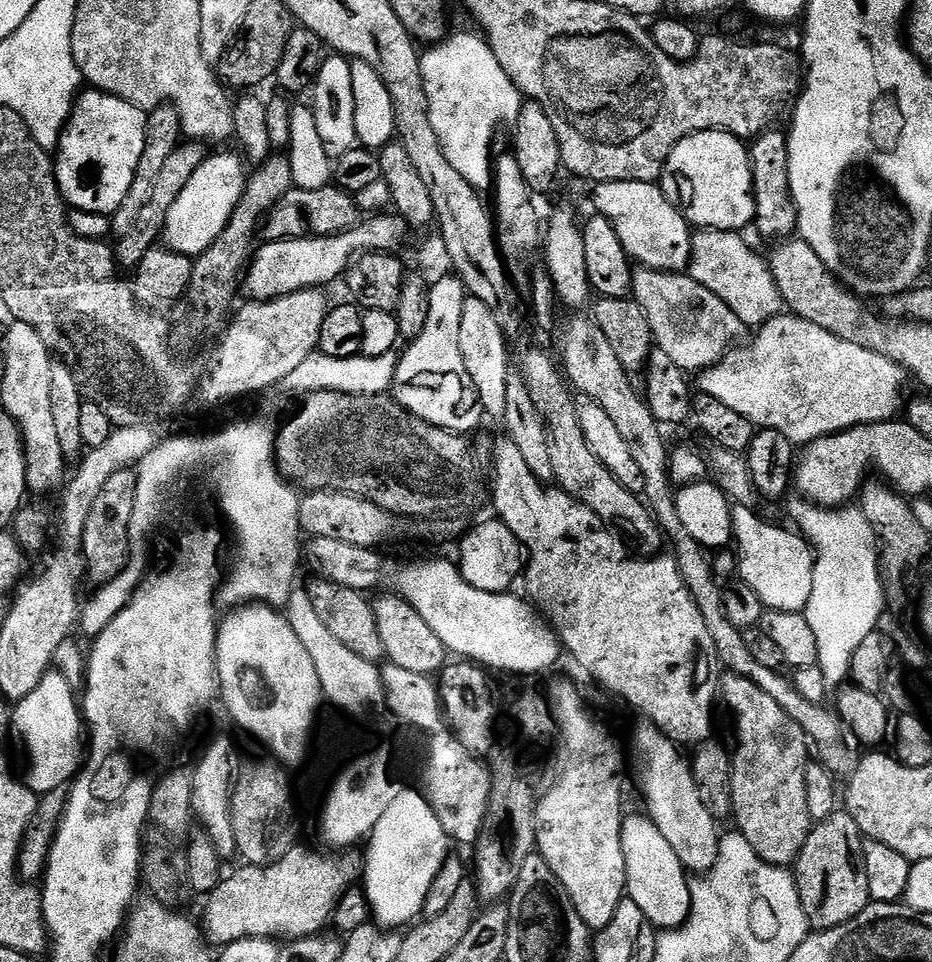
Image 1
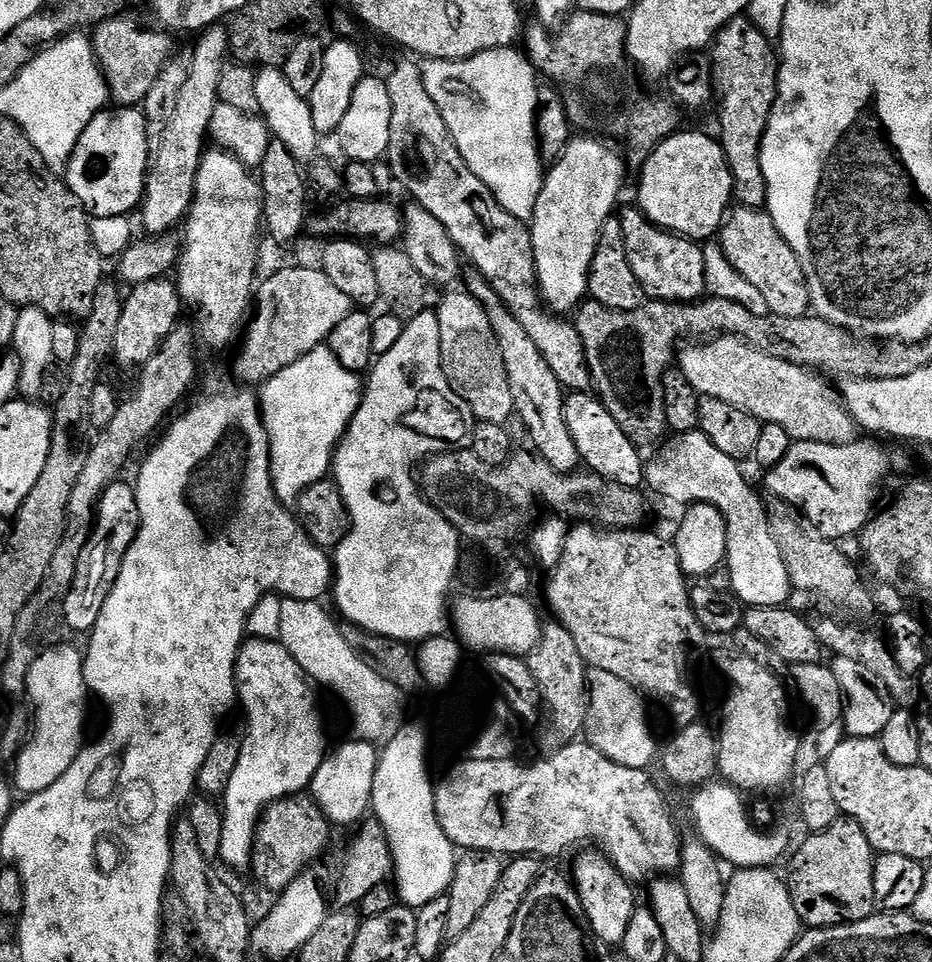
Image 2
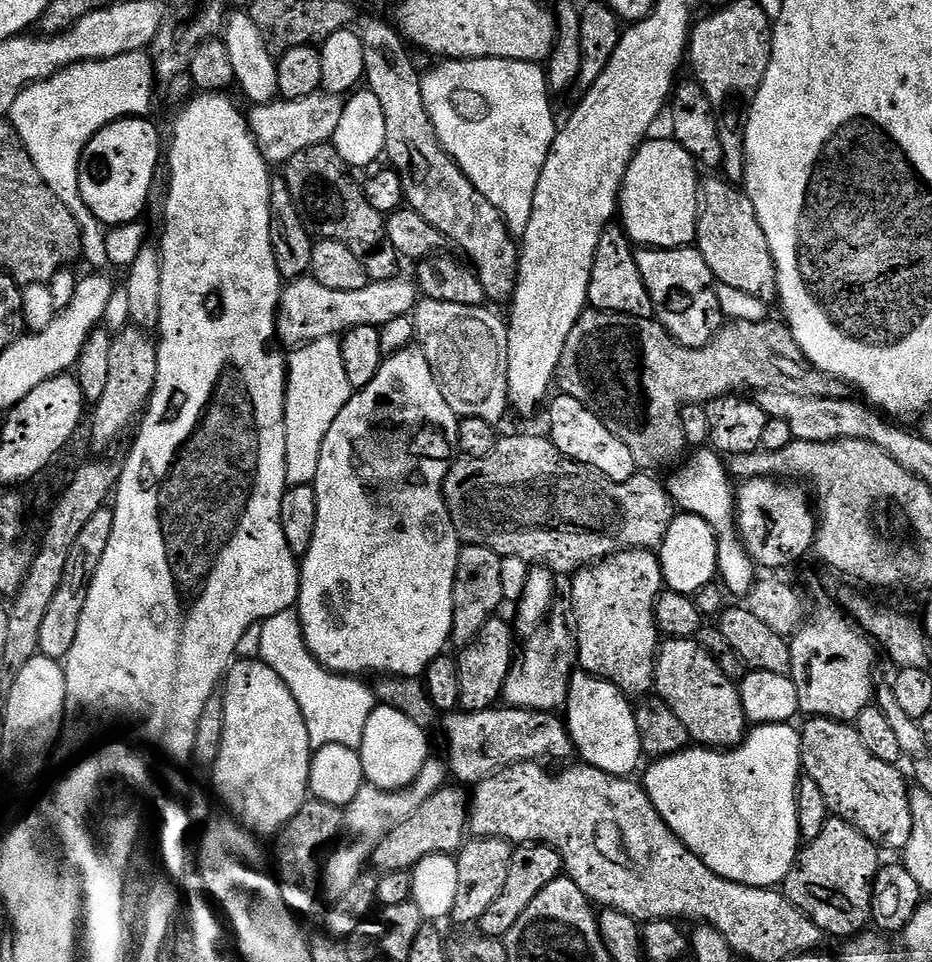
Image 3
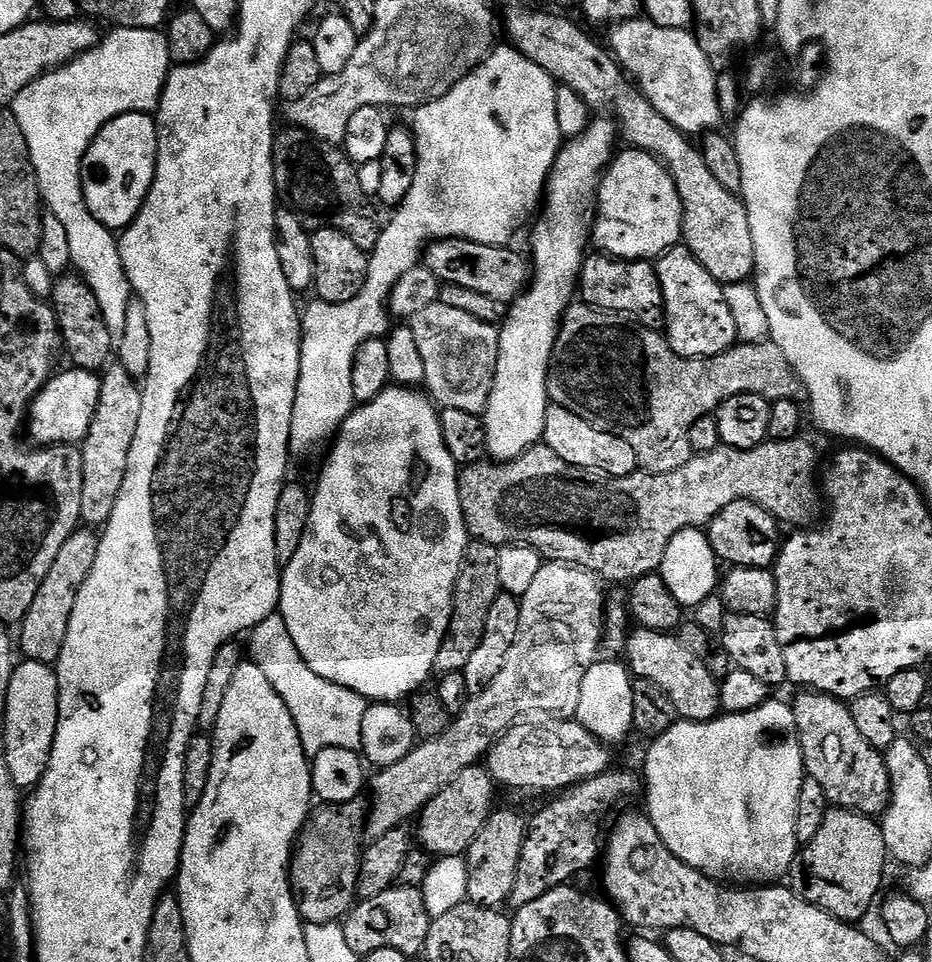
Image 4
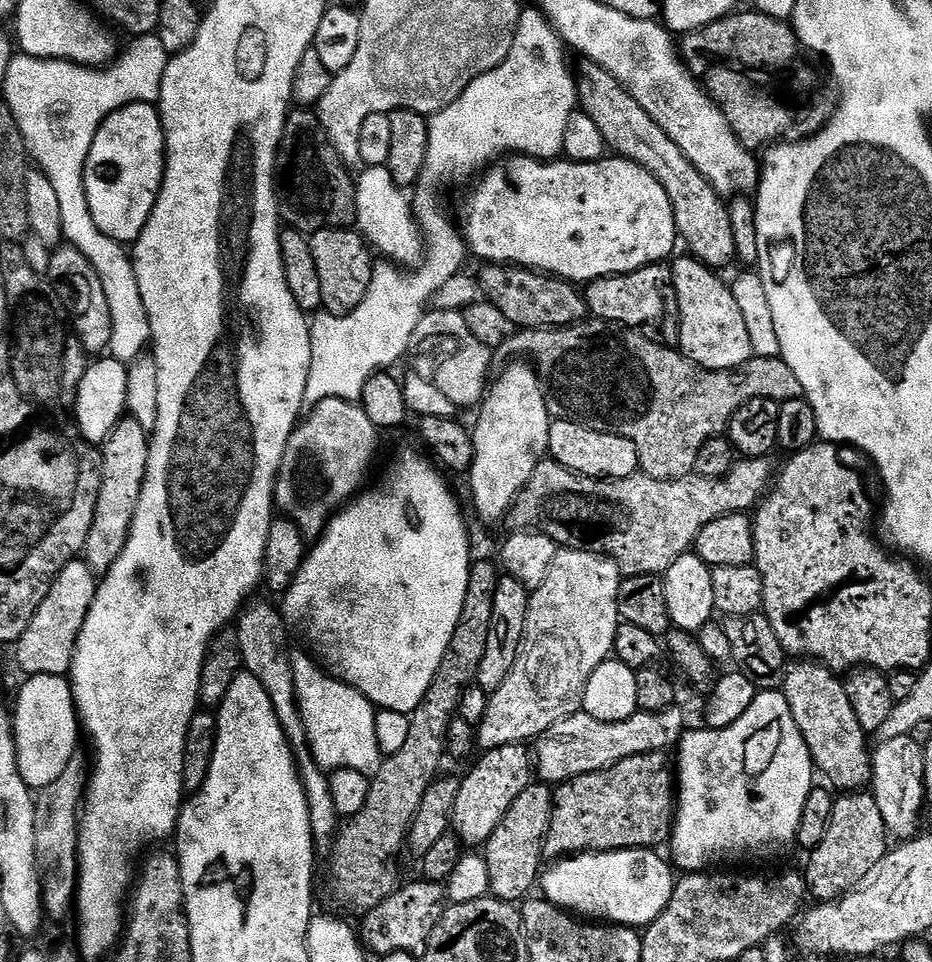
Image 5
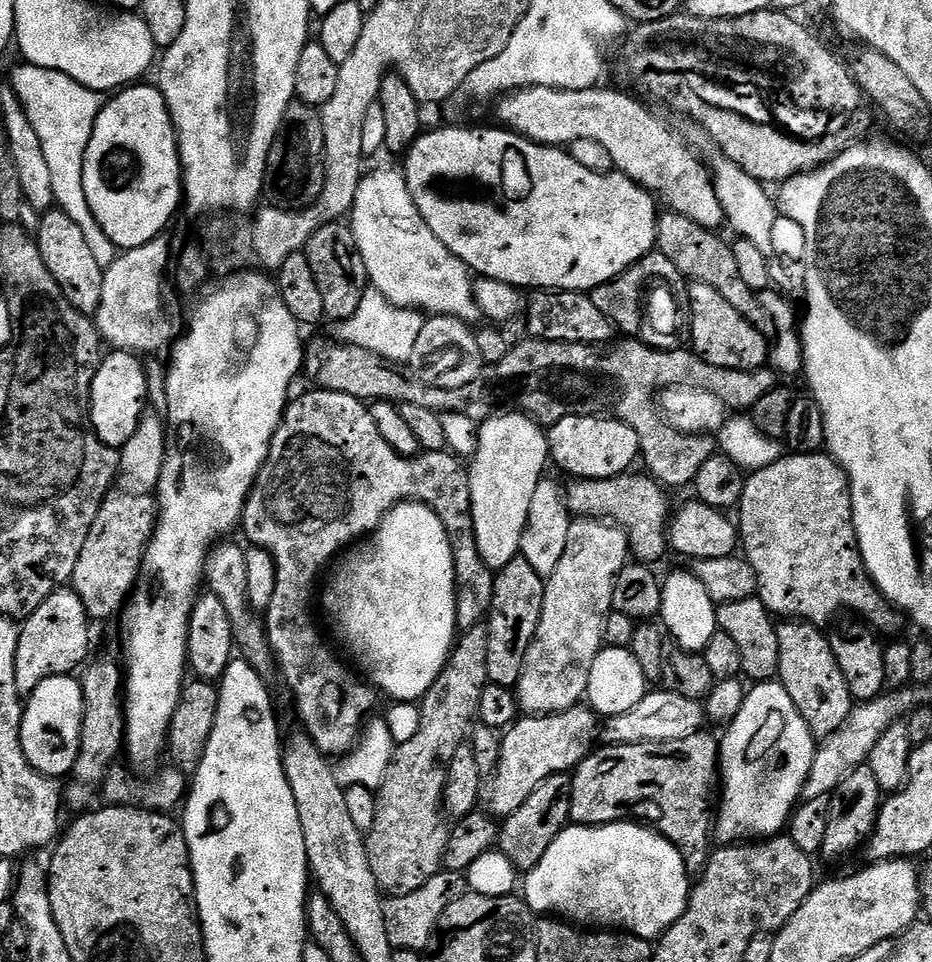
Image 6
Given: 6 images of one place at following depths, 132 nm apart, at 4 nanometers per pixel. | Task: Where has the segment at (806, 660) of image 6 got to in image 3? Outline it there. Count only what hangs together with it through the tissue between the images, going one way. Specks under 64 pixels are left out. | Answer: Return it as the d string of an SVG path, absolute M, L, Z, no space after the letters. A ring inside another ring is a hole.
M814 716L803 721L804 728L799 729L800 734L800 762L803 771L810 777L814 778L814 782L818 782L818 787L822 789L822 798L826 798L826 806L829 813L833 817L850 822L860 831L863 836L870 838L872 843L884 848L896 848L896 850L903 850L904 847L910 842L910 834L912 833L912 810L910 808L910 787L904 781L904 776L899 771L901 770L897 765L887 764L882 762L882 758L874 758L874 754L866 748L866 742L862 742L862 738L856 733L855 727L851 723L844 720L828 720L824 716Z

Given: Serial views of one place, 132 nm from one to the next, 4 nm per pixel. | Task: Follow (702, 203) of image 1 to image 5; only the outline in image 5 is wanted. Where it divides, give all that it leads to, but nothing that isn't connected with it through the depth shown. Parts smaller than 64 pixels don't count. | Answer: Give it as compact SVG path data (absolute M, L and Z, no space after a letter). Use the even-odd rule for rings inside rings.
M512 154L507 158L501 159L499 162L493 163L475 181L475 184L476 189L473 190L472 197L465 202L464 213L461 214L460 220L458 216L458 224L462 229L467 251L471 255L473 252L480 259L480 262L515 264L521 268L530 268L549 276L559 276L560 279L569 282L587 282L589 280L597 280L603 276L621 276L639 268L646 268L649 264L667 261L677 251L677 249L675 250L676 244L678 248L678 233L676 231L676 223L674 222L674 210L670 206L670 198L666 194L666 190L662 190L662 182L658 182L658 178L654 178L654 174L650 174L645 168L638 166L632 160L605 158L598 162L590 162L589 164L575 164L575 162L567 158L547 161L535 160L533 156L517 156Z

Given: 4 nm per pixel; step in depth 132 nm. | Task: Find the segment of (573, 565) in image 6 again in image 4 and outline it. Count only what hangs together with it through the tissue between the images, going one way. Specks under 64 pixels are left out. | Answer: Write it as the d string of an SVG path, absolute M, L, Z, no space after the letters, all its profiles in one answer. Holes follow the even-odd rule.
M544 562L541 563L540 569L538 570L538 575L535 576L534 582L532 585L530 585L530 590L526 590L526 594L524 596L519 597L520 601L520 625L518 626L518 638L514 638L514 646L510 646L510 654L506 658L506 666L502 666L502 674L498 674L498 678L494 678L494 682L490 682L490 686L486 690L482 690L482 694L478 694L477 696L471 697L469 699L469 702L465 708L462 709L462 711L449 723L448 729L442 733L440 736L430 736L424 739L421 739L419 743L415 745L415 747L412 749L412 751L407 754L406 757L402 758L400 762L394 762L394 766L390 766L389 768L381 768L379 771L377 771L375 774L376 777L371 777L370 780L370 792L372 788L372 796L370 795L370 807L368 809L368 827L366 829L367 835L371 837L372 840L377 840L378 838L382 838L382 834L390 834L390 830L394 830L395 828L402 828L405 827L409 823L408 819L419 817L420 811L424 809L428 803L433 800L437 794L439 794L440 791L443 790L446 786L450 786L450 782L454 782L454 778L458 778L462 774L462 770L466 770L467 768L475 768L477 765L481 763L487 757L488 753L491 752L492 748L495 747L497 741L503 740L504 736L510 729L512 729L515 724L519 724L521 722L527 721L529 718L535 717L532 716L535 714L535 712L541 712L541 717L544 718L559 718L562 720L570 720L573 719L573 717L576 716L576 711L578 710L578 702L581 697L581 689L584 686L584 679L586 678L586 674L588 672L591 672L593 664L597 663L598 657L601 655L599 652L602 652L602 641L604 638L604 610L606 607L606 595L604 596L604 592L602 589L601 581L596 577L592 572L588 572L585 568L575 568L573 564L557 564L555 562Z

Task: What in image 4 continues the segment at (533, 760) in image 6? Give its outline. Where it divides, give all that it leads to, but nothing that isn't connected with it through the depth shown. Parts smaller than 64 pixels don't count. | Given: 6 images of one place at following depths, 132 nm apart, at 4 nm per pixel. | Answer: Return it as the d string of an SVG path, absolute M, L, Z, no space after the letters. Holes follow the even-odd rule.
M477 766L462 770L462 774L458 778L454 778L454 782L450 782L450 786L443 788L420 811L418 817L418 823L420 823L420 832L418 828L419 847L432 853L436 858L463 857L497 807L496 791L498 791L498 785L492 775L488 773L487 767Z

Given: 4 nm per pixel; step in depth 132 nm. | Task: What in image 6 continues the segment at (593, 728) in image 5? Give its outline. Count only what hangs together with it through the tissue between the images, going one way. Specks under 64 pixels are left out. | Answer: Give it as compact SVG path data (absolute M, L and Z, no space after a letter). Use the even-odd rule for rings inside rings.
M648 690L640 702L635 703L624 714L607 717L602 724L602 740L605 745L613 744L657 744L674 742L678 738L690 738L690 734L705 727L705 705L699 700L682 698L667 690Z

